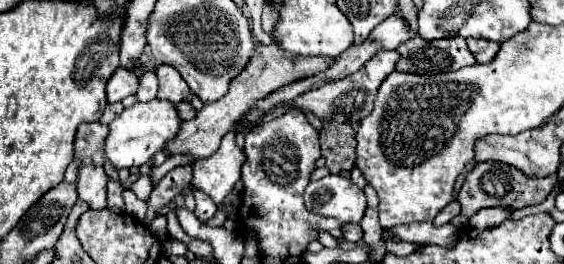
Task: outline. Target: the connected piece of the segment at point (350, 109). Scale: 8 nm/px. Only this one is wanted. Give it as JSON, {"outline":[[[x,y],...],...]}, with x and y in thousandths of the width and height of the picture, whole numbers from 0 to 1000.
{"outline":[[[677,189],[677,197],[667,197],[638,265],[631,265],[628,280],[621,288],[610,288],[596,311],[585,311],[585,318],[574,318],[560,341],[546,341],[539,356],[532,356],[528,371],[507,386],[504,402],[514,402],[514,409],[532,409],[535,424],[553,424],[560,447],[567,455],[592,455],[592,462],[610,462],[610,470],[621,470],[628,462],[628,477],[649,447],[660,409],[663,409],[663,379],[667,379],[667,348],[674,333],[674,318],[684,303],[684,288],[699,265],[699,235],[706,227],[706,197],[702,189]]]}

